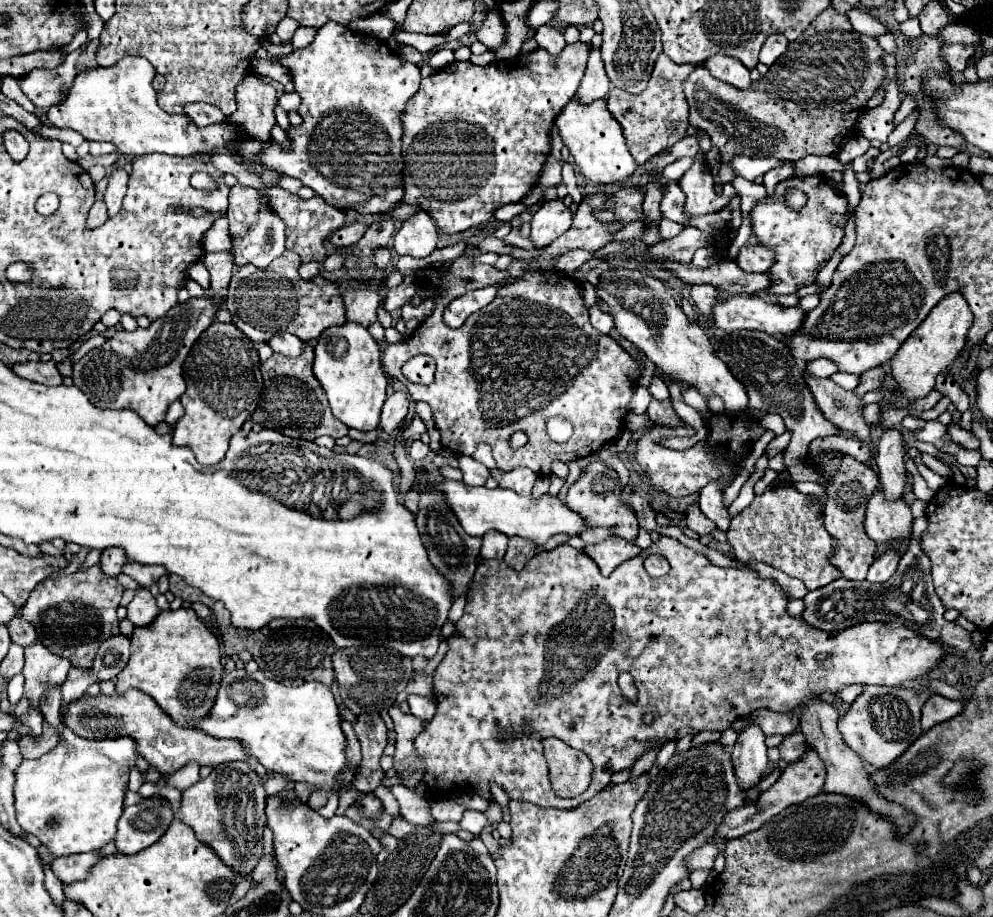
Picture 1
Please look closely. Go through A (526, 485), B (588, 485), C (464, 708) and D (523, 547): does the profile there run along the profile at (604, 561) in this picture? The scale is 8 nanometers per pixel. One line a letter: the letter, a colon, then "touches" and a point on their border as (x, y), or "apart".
A: apart
B: touches (624, 538)
C: touches (614, 569)
D: apart

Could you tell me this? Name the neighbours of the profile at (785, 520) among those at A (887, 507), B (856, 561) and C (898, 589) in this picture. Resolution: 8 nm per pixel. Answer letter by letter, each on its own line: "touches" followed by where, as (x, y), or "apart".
A: apart
B: touches (834, 543)
C: touches (825, 585)

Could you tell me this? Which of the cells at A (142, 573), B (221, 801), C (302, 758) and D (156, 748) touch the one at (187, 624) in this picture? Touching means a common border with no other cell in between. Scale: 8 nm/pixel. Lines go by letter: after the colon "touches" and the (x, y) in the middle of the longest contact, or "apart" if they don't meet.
A: apart
B: apart
C: touches (212, 703)
D: touches (157, 705)

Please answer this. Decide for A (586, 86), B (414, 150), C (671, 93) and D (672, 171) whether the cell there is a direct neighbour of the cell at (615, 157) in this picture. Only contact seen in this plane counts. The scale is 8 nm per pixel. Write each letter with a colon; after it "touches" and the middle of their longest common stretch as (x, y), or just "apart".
A: touches (590, 102)
B: touches (563, 108)
C: touches (622, 132)
D: apart

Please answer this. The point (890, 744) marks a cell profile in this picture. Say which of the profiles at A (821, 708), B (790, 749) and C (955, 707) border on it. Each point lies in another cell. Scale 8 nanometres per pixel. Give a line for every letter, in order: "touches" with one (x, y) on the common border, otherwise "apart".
A: touches (849, 746)
B: apart
C: touches (921, 710)

